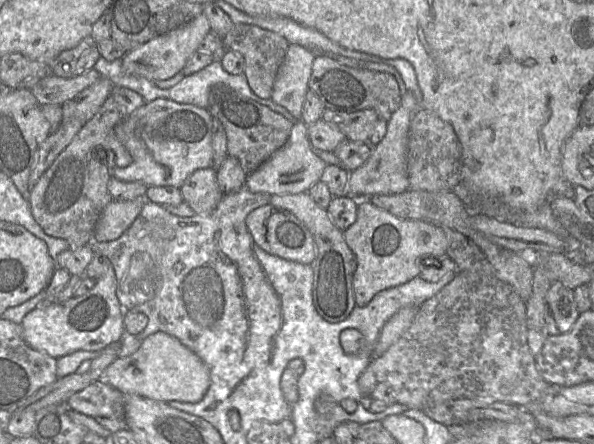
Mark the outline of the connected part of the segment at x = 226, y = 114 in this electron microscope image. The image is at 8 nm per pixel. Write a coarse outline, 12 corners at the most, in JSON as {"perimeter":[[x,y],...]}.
{"perimeter":[[223,83],[208,110],[247,174],[287,142],[294,123]]}

